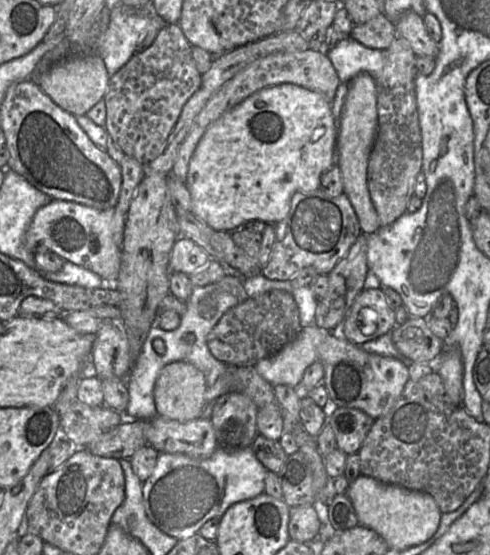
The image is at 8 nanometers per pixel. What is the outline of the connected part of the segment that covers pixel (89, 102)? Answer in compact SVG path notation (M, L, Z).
M95 52L67 57L38 76L35 83L61 109L74 116L82 116L103 99L108 89L109 80L104 61Z

